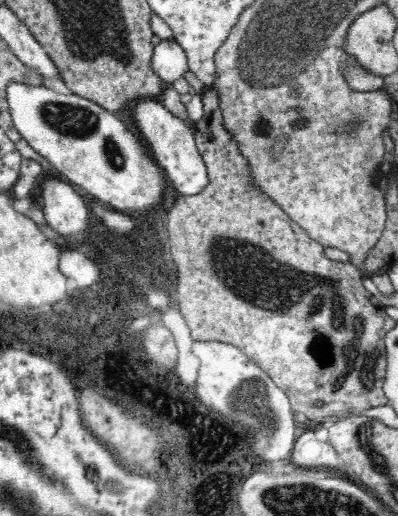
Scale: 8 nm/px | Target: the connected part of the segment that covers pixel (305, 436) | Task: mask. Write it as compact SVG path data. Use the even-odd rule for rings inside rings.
M299 430L299 437L294 444L292 462L299 466L341 466L341 461L330 446L323 442L312 431Z

